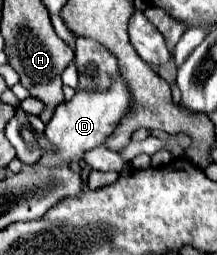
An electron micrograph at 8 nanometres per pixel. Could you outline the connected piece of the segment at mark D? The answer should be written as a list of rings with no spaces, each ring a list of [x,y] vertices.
[[[120,74],[104,92],[76,92],[72,100],[56,108],[52,120],[46,124],[44,134],[50,142],[50,150],[46,150],[46,154],[42,154],[42,158],[34,166],[42,166],[42,162],[46,162],[48,166],[80,162],[84,158],[84,152],[104,144],[104,140],[114,132],[126,110],[130,110],[130,102],[130,92]]]

